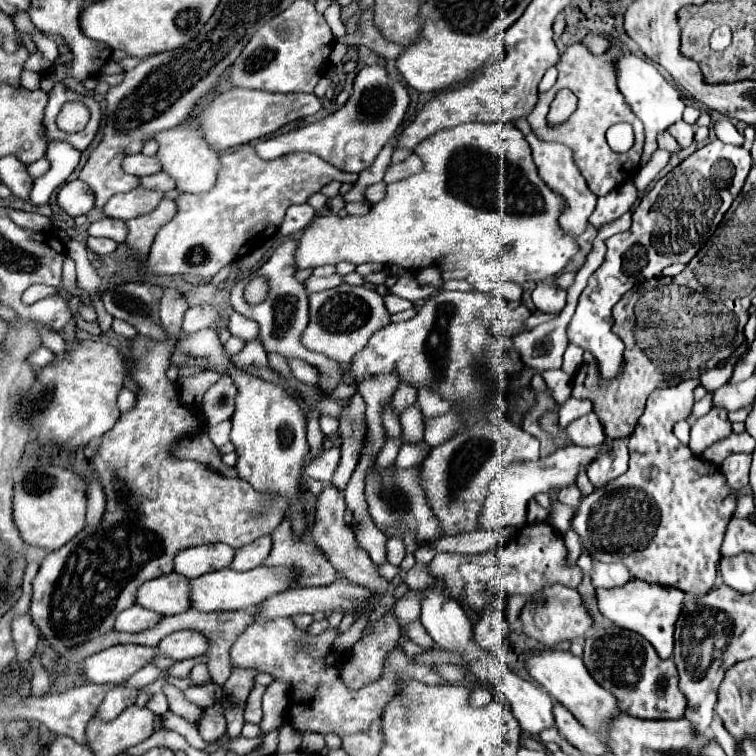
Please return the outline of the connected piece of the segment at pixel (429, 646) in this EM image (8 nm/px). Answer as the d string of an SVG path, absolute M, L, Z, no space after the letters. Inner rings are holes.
M421 621L411 623L407 631L409 631L409 639L411 639L415 645L419 645L419 647L423 647L423 649L427 649L427 651L435 651L435 641L427 635L425 627L421 625Z

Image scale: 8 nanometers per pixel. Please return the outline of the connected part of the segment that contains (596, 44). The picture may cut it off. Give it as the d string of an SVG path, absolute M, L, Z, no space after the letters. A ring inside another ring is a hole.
M591 33L591 35L587 35L585 39L583 39L583 43L591 49L591 53L595 53L595 55L599 55L599 53L603 53L603 51L607 51L613 43L609 43L607 39L603 39L603 37L599 37L599 35L595 35L595 33Z

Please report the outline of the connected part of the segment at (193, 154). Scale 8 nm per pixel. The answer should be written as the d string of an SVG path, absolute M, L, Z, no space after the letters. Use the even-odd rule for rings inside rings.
M197 119L183 123L175 129L167 129L155 137L159 143L157 159L163 165L163 171L177 181L177 189L185 193L203 193L213 187L219 171L219 153L209 147L203 139L203 133L197 129Z

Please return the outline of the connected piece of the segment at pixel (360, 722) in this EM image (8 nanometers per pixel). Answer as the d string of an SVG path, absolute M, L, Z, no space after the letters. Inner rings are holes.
M289 617L257 621L247 627L231 647L231 665L233 667L257 667L259 671L275 675L279 681L289 681L293 685L289 723L293 729L301 733L335 733L339 737L353 735L357 731L365 731L373 719L381 717L383 707L393 697L393 691L399 689L401 681L423 681L427 685L445 683L433 667L417 665L403 651L391 651L383 675L379 681L361 687L359 691L351 691L341 681L339 659L333 655L333 641L337 637L337 629L327 629L321 635L307 635L293 625ZM299 645L307 645L309 649L299 649Z

